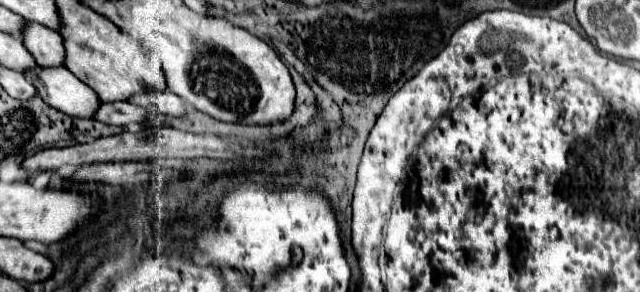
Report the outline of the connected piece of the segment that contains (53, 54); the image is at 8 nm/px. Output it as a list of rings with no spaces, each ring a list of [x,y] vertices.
[[[29,23],[23,31],[23,43],[41,67],[63,67],[63,37],[39,23]]]

